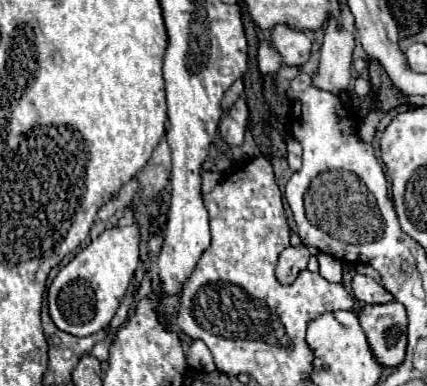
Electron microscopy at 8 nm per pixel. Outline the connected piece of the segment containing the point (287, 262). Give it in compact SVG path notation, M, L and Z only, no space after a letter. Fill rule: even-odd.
M287 247L281 253L277 269L275 269L277 281L283 285L291 285L297 279L297 275L303 269L307 269L309 257L311 257L311 253L307 251L307 247Z

